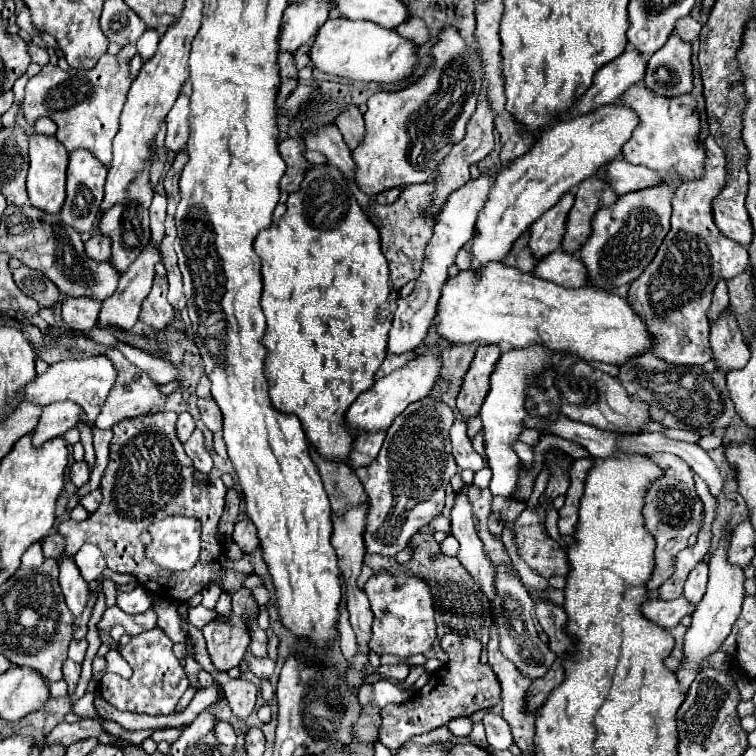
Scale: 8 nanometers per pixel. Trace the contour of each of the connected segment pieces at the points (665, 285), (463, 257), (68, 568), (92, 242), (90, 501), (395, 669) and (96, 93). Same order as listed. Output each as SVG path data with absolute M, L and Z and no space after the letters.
M706 138L704 174L700 178L684 180L672 198L672 228L658 248L652 264L630 284L628 304L644 320L650 338L652 354L668 364L702 366L714 358L710 348L710 322L708 308L712 302L714 286L720 278L732 278L744 272L748 254L740 244L726 238L712 220L712 200L724 188L724 152L712 140Z
M464 246L460 252L458 252L458 256L456 256L456 266L460 268L460 270L468 270L468 266L472 266L472 252L470 252L470 248L472 246Z
M68 556L60 558L60 586L62 586L62 592L64 592L64 598L66 598L70 612L74 614L74 618L78 618L88 604L90 588L82 580L74 560Z
M92 236L86 244L86 254L92 258L92 260L98 260L98 262L106 262L110 258L110 240L106 236Z
M96 488L96 490L92 490L90 494L86 494L86 496L80 500L80 504L82 504L88 512L94 512L94 510L98 508L100 500L102 500L102 492L100 492L100 488Z
M396 664L396 666L382 666L382 674L388 676L388 678L394 678L394 680L406 680L410 672L410 666L406 664Z
M104 54L92 70L62 70L58 64L48 62L40 74L32 76L26 84L22 112L30 122L40 116L52 118L58 124L56 138L70 152L76 148L88 148L102 164L110 164L112 141L118 132L118 116L130 84L130 64L118 62L112 54Z

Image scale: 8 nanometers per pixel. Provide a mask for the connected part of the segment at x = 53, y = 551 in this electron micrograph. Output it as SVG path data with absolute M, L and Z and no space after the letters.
M50 532L42 540L42 550L46 558L60 558L64 554L64 546L66 546L66 540L60 532Z

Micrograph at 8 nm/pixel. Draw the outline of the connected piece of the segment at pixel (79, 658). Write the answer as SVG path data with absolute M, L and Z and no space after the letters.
M85 639L80 641L72 640L69 646L68 658L81 663L85 657L87 645L88 643Z

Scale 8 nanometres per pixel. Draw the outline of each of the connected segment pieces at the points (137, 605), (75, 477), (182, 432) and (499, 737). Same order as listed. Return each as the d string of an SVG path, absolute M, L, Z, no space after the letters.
M138 586L132 592L122 592L116 588L116 604L126 612L126 614L140 614L146 612L152 606L152 594Z
M74 462L72 464L72 468L70 468L70 478L72 478L72 482L80 488L80 486L84 486L84 484L88 484L88 480L90 480L90 468L88 468L88 462Z
M182 412L182 414L178 416L178 424L176 424L176 432L178 432L180 440L186 442L194 430L196 430L194 418L190 416L190 412Z
M486 712L482 724L486 728L488 744L494 750L508 750L508 746L512 744L512 728L510 728L510 724L500 714L492 714L492 712Z

